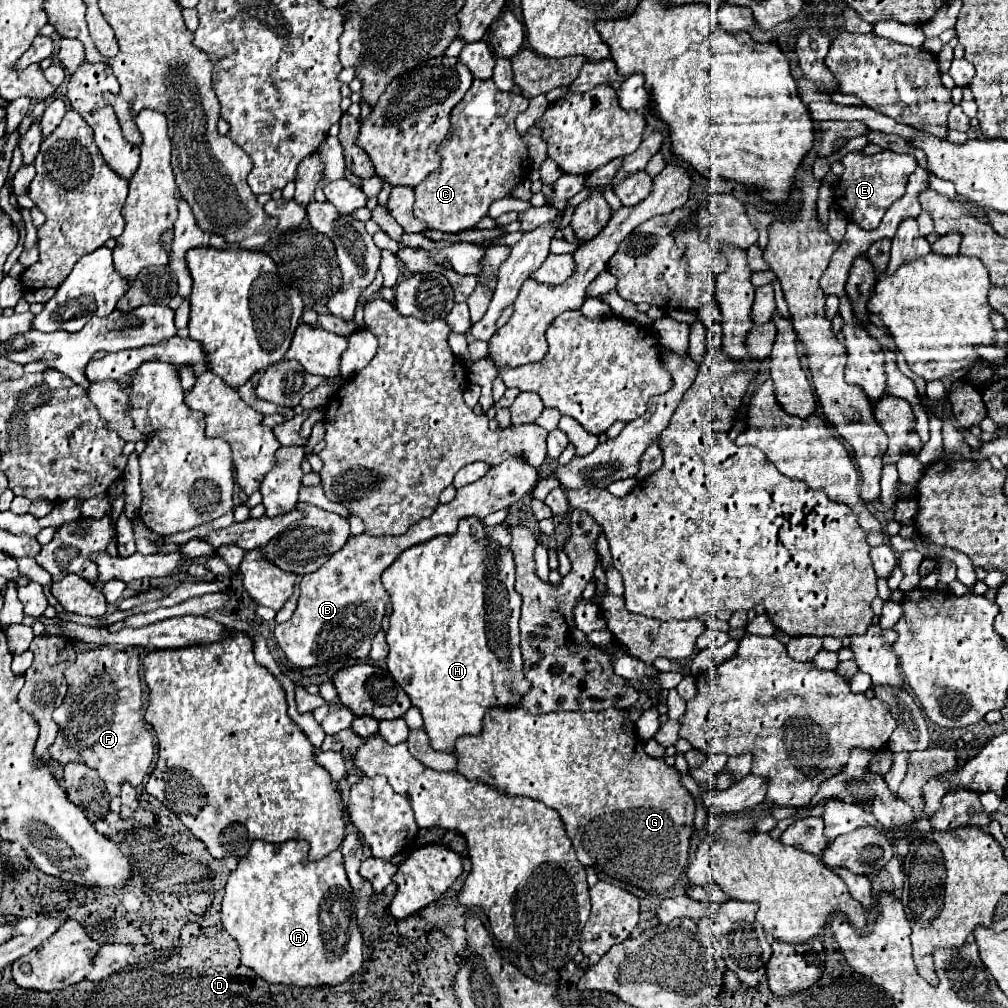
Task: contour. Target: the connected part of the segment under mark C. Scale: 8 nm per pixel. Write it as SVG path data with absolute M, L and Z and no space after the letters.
M474 79L472 87L468 89L468 95L456 105L456 111L452 111L452 131L448 139L444 139L444 147L440 147L442 165L440 171L434 171L428 175L420 187L416 187L416 203L414 211L418 219L424 219L430 229L458 233L464 229L472 229L488 211L488 207L496 199L504 199L522 179L530 175L530 159L528 159L528 147L520 139L514 119L518 113L526 111L528 99L522 95L516 95L512 91L500 91L492 79Z

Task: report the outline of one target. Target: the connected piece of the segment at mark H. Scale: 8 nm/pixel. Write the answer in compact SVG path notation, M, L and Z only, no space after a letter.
M468 517L460 521L452 537L444 535L406 549L382 573L382 585L392 599L390 629L386 633L390 645L386 667L396 683L410 695L412 705L420 709L424 731L436 751L454 753L458 737L482 733L488 709L520 707L522 697L532 687L522 671L524 659L518 629L522 599L514 591L514 563L508 543L506 523L486 527L480 519Z

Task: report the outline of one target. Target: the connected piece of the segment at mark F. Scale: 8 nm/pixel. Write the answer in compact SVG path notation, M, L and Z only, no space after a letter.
M92 649L80 653L76 661L64 671L68 693L62 705L54 711L54 721L58 725L56 741L50 747L50 757L60 765L70 761L84 763L100 773L100 779L106 783L106 789L112 797L120 795L120 787L130 783L132 787L142 785L144 777L152 771L154 761L154 741L152 733L146 729L146 687L140 679L140 651L116 651L116 649Z

